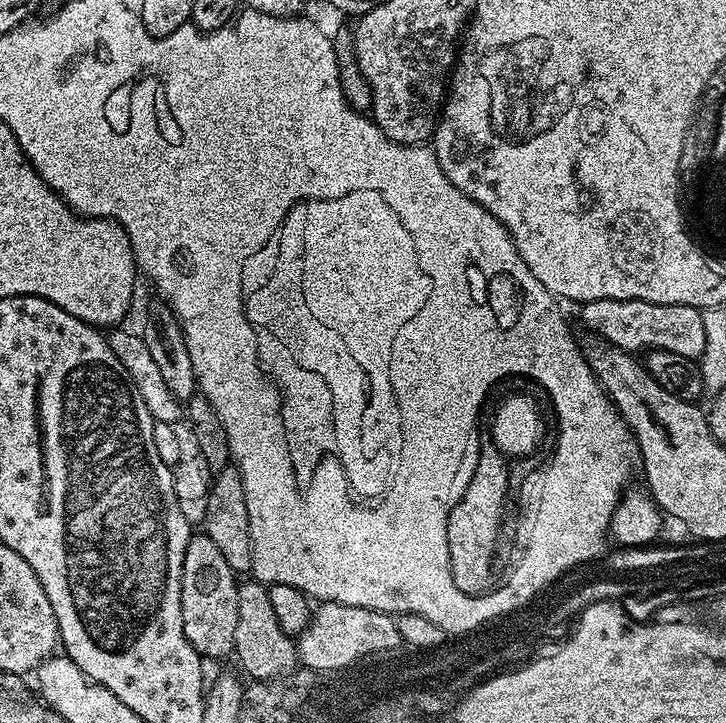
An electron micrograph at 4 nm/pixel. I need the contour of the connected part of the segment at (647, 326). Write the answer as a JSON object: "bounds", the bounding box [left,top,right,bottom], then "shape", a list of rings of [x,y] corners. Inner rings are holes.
{"bounds":[579,300,706,360],"shape":[[[591,300],[579,311],[581,322],[592,331],[589,333],[633,354],[661,348],[674,350],[674,354],[682,354],[691,360],[703,357],[706,346],[704,313],[694,306],[655,304],[645,300]]]}

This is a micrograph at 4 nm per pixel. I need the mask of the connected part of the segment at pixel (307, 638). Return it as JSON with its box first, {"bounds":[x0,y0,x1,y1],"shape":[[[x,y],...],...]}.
{"bounds":[294,602,401,672],"shape":[[[324,602],[317,608],[320,609],[311,613],[309,624],[294,640],[299,663],[305,669],[313,672],[342,672],[376,653],[387,652],[388,645],[397,649],[401,647],[398,626],[389,613],[338,602]]]}

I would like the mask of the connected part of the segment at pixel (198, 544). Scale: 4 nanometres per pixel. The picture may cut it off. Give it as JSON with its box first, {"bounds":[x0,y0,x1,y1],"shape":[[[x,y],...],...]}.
{"bounds":[182,534,238,657],"shape":[[[192,534],[188,537],[186,554],[182,558],[182,630],[199,652],[201,657],[224,656],[236,647],[234,632],[238,630],[238,576],[233,572],[230,562],[218,551],[218,545],[203,534]]]}

